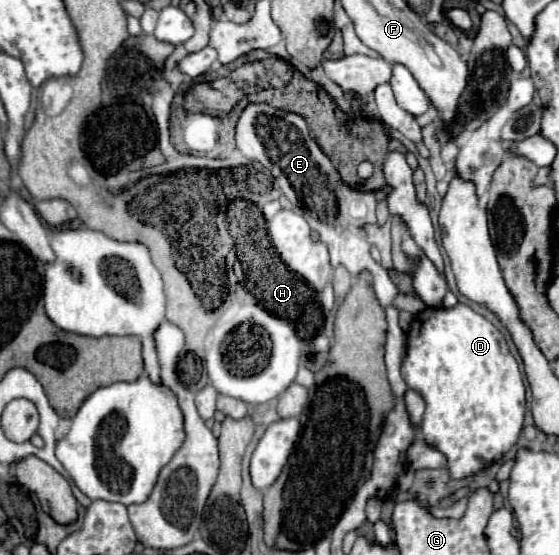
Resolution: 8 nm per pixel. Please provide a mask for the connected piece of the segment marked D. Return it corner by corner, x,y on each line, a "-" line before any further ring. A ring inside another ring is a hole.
469,306
423,310
415,316
401,376
423,396
427,408
421,434
431,448
445,454
453,480
483,472
517,444
525,416
525,386
517,360
503,334

